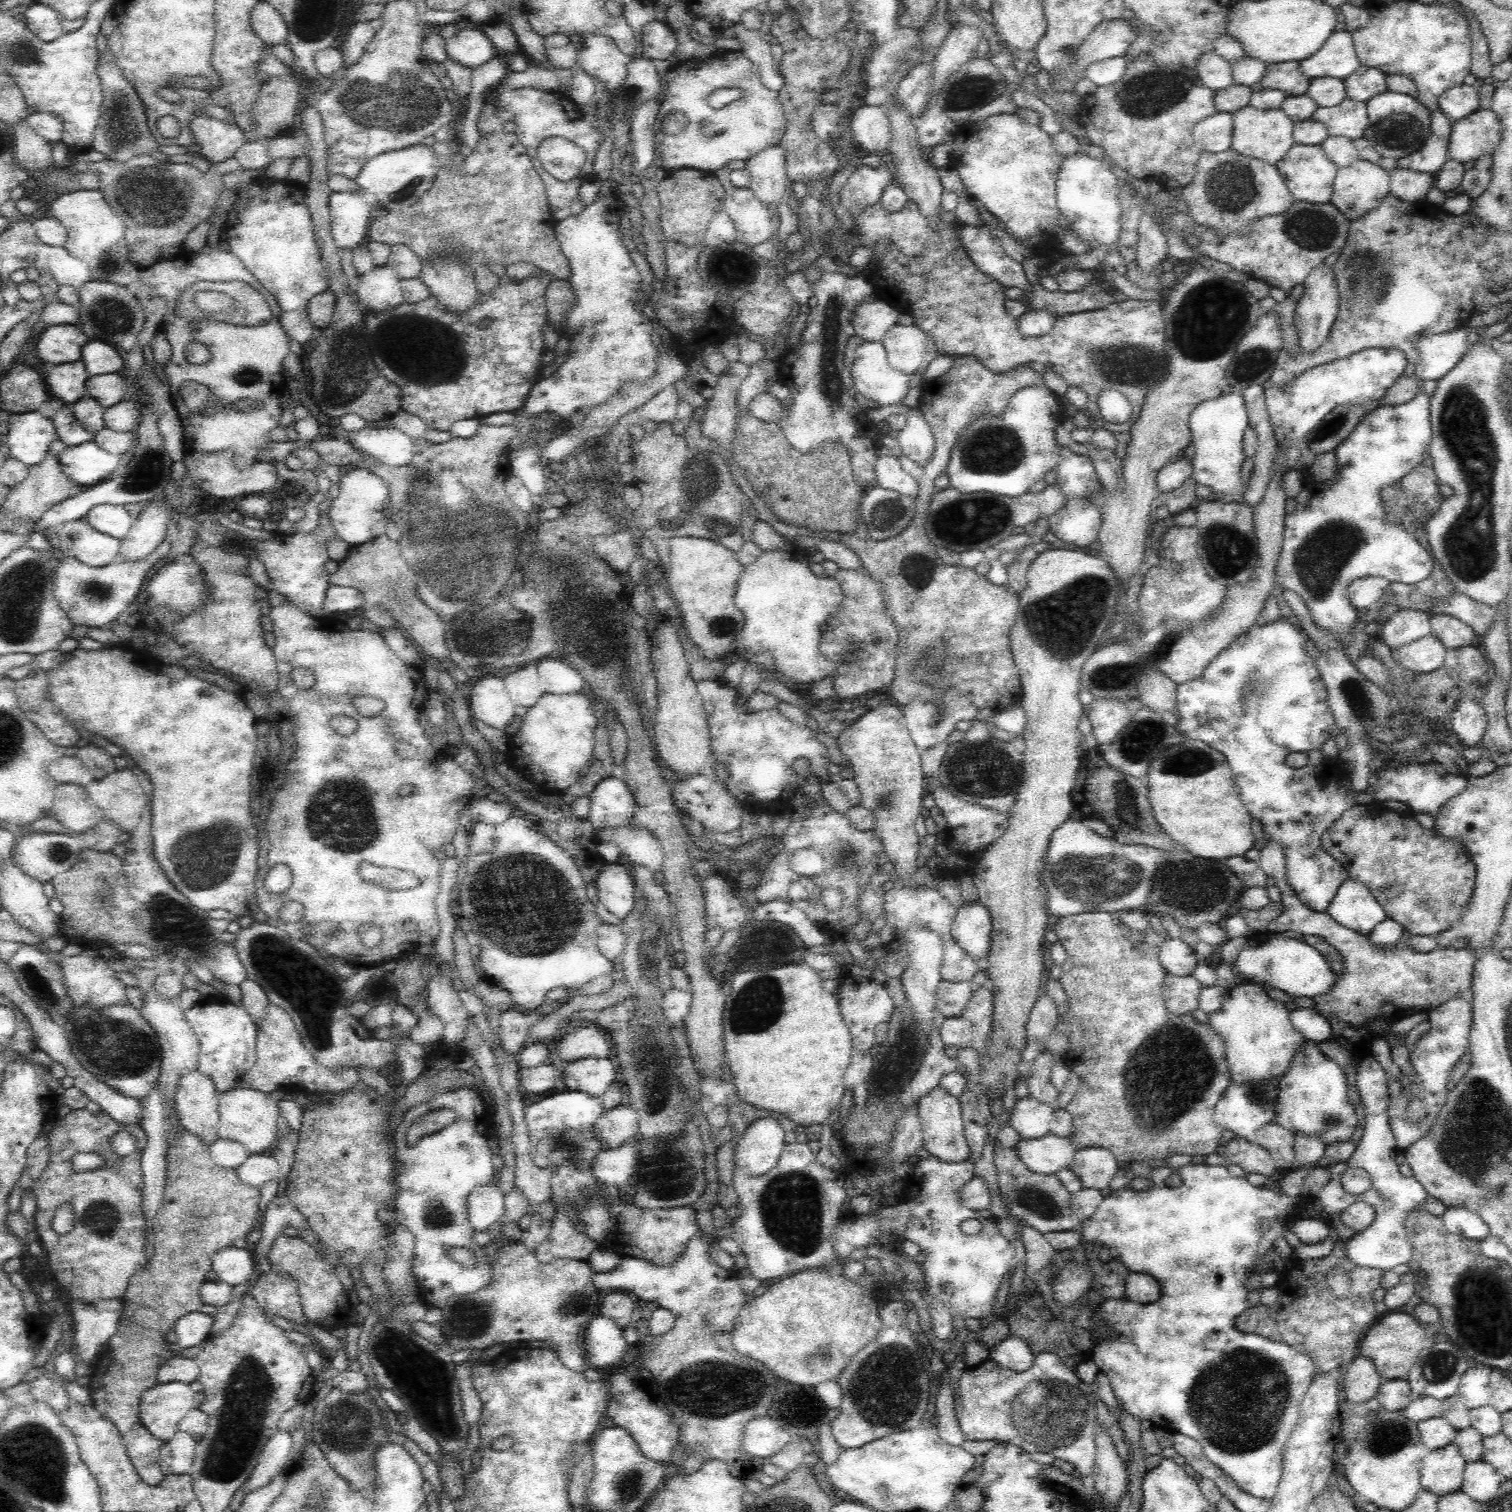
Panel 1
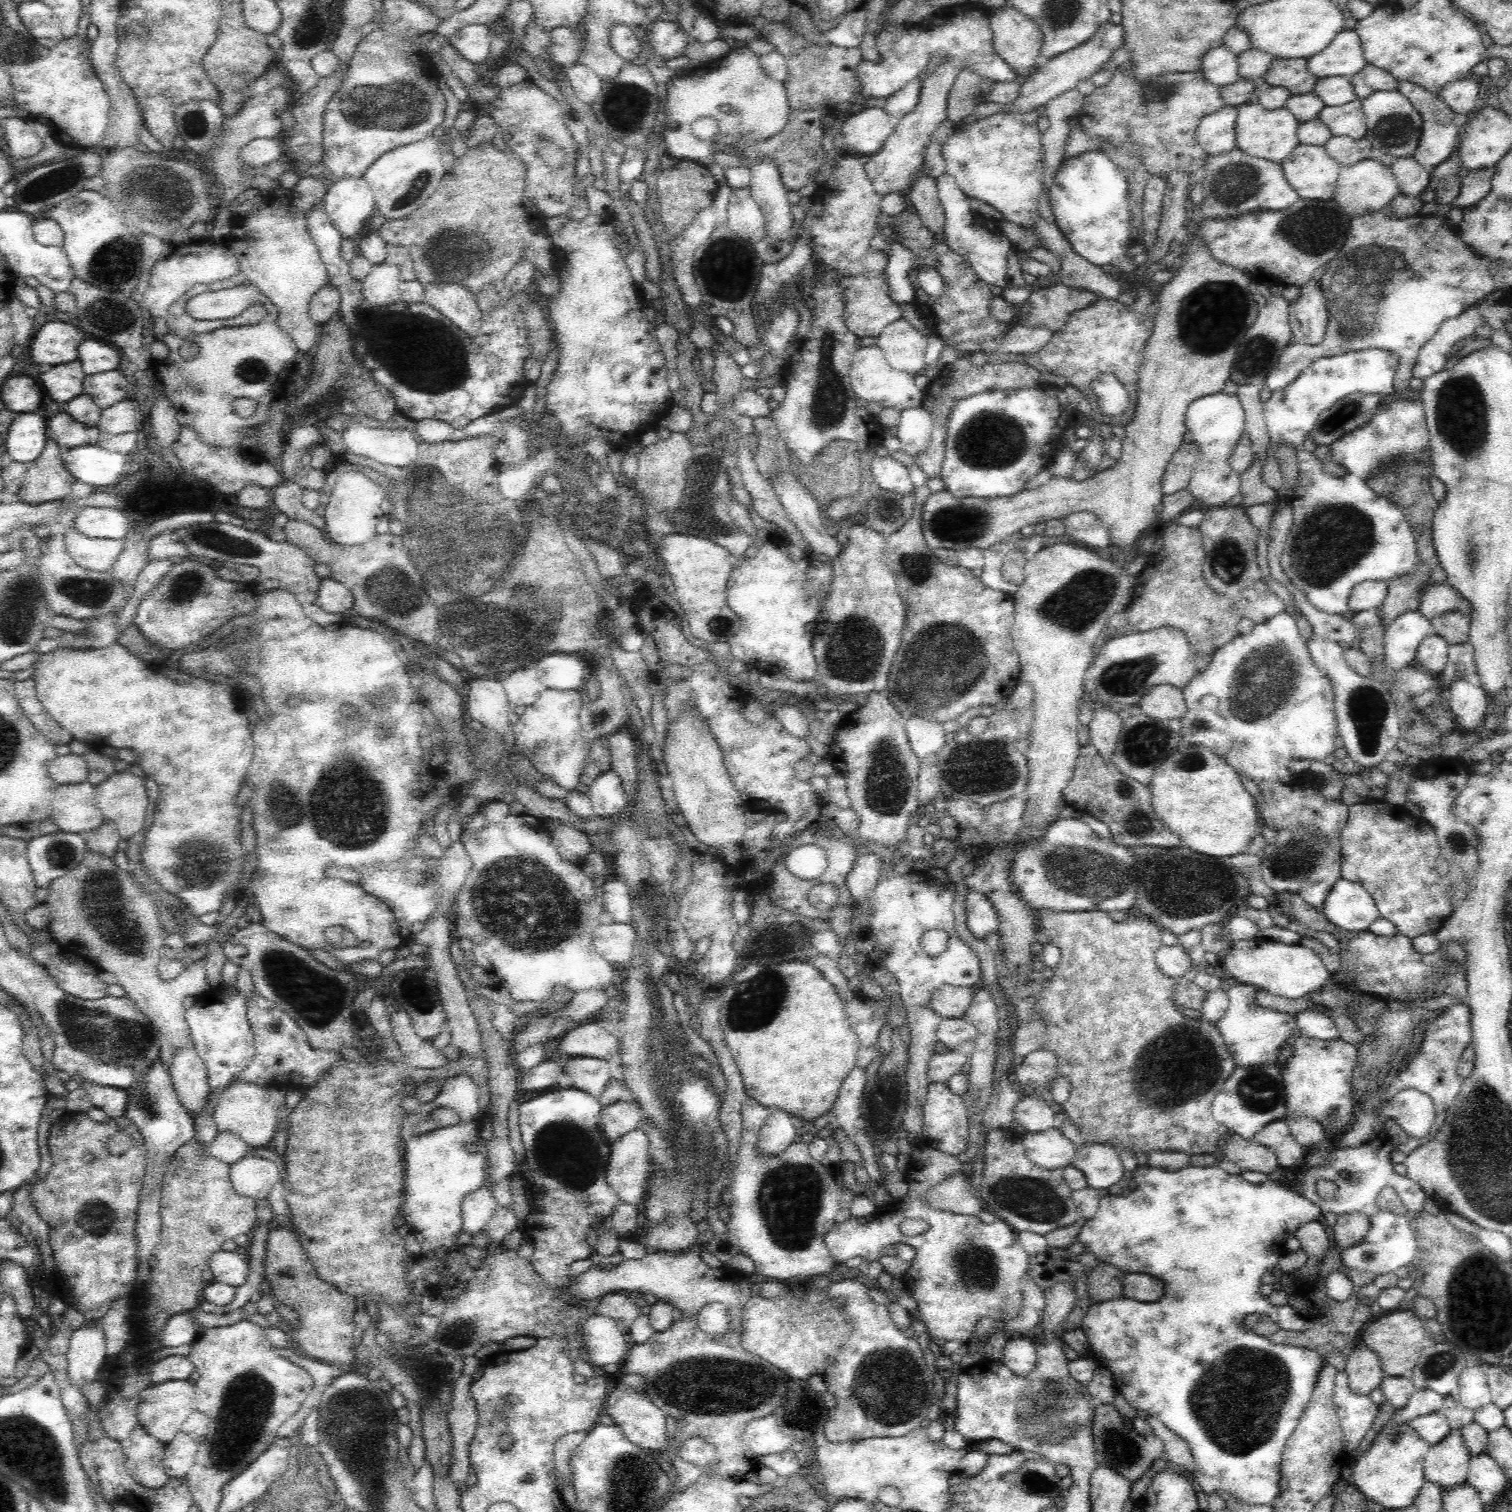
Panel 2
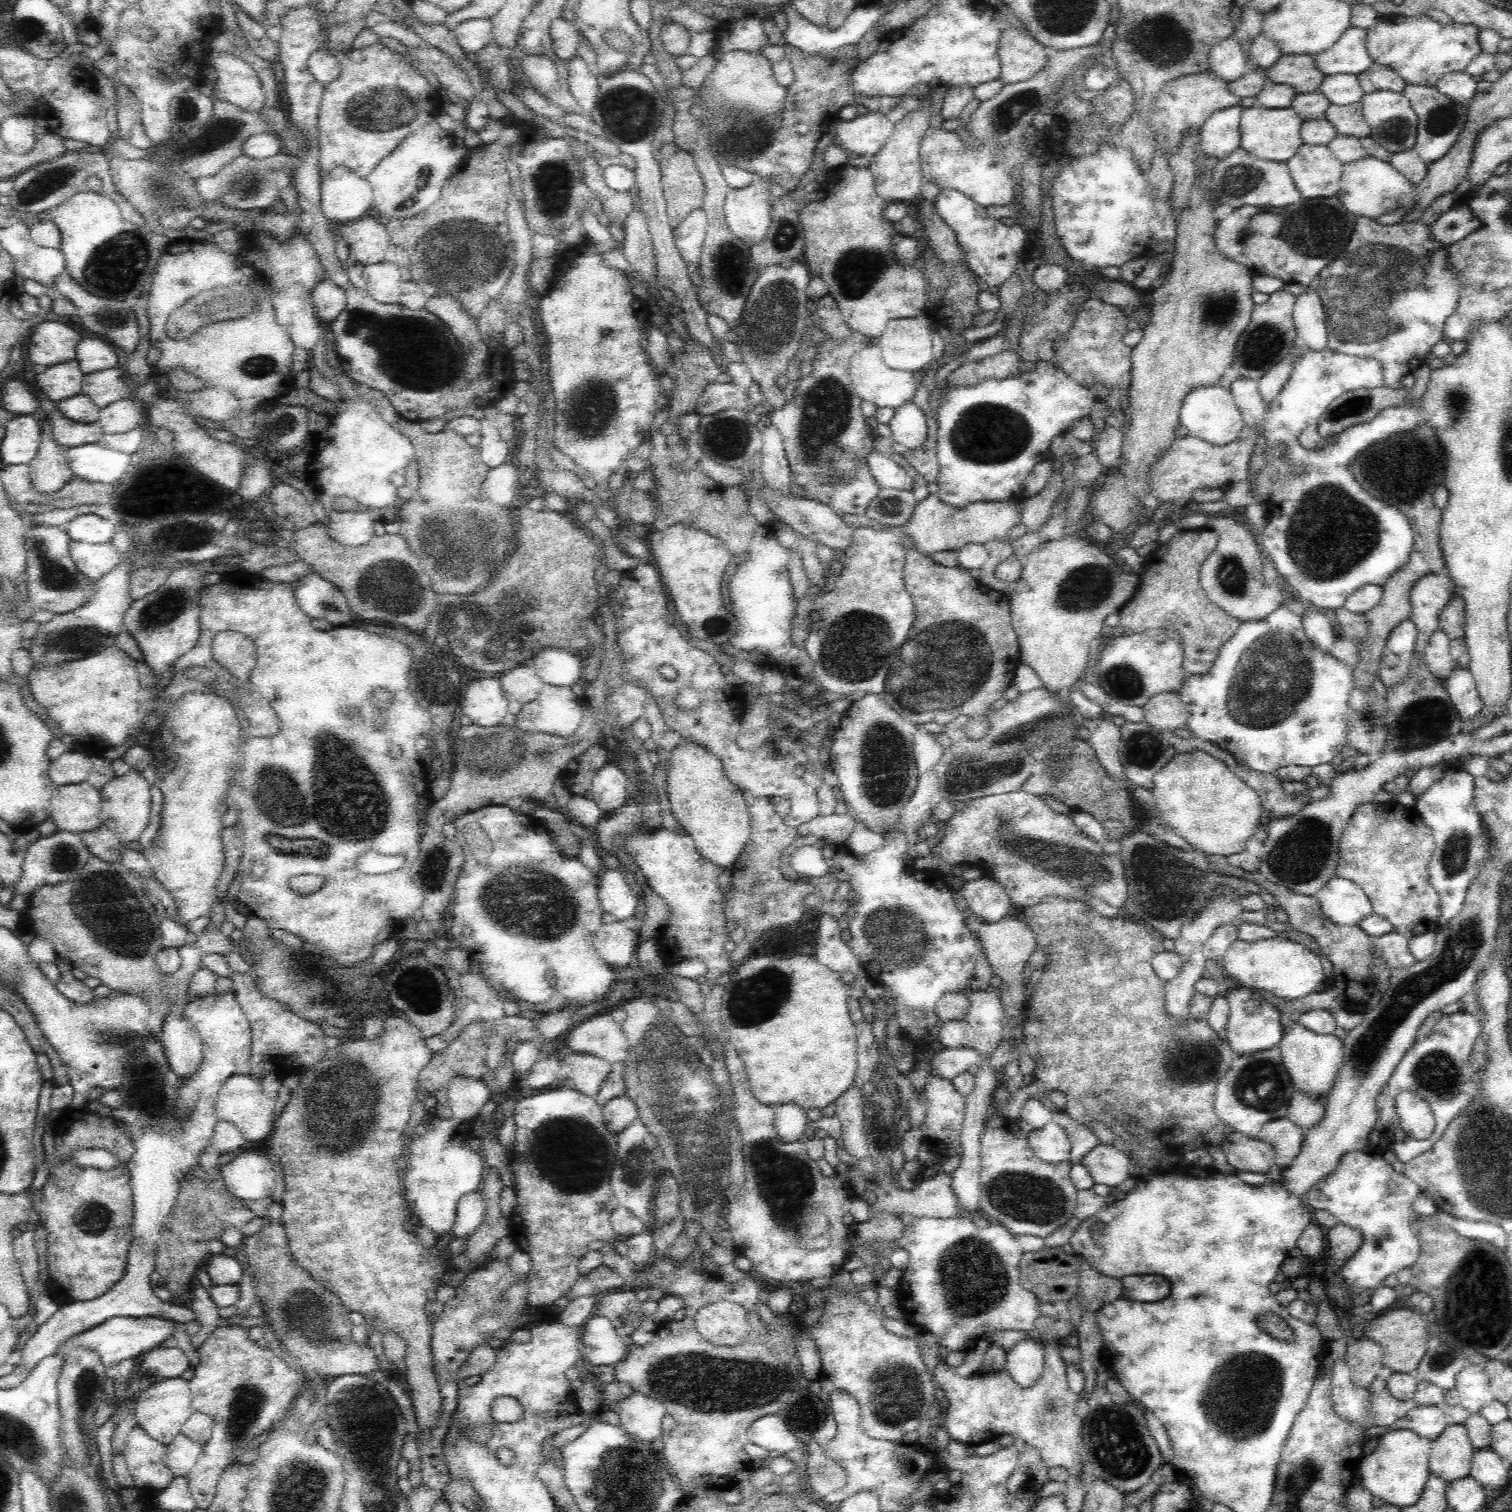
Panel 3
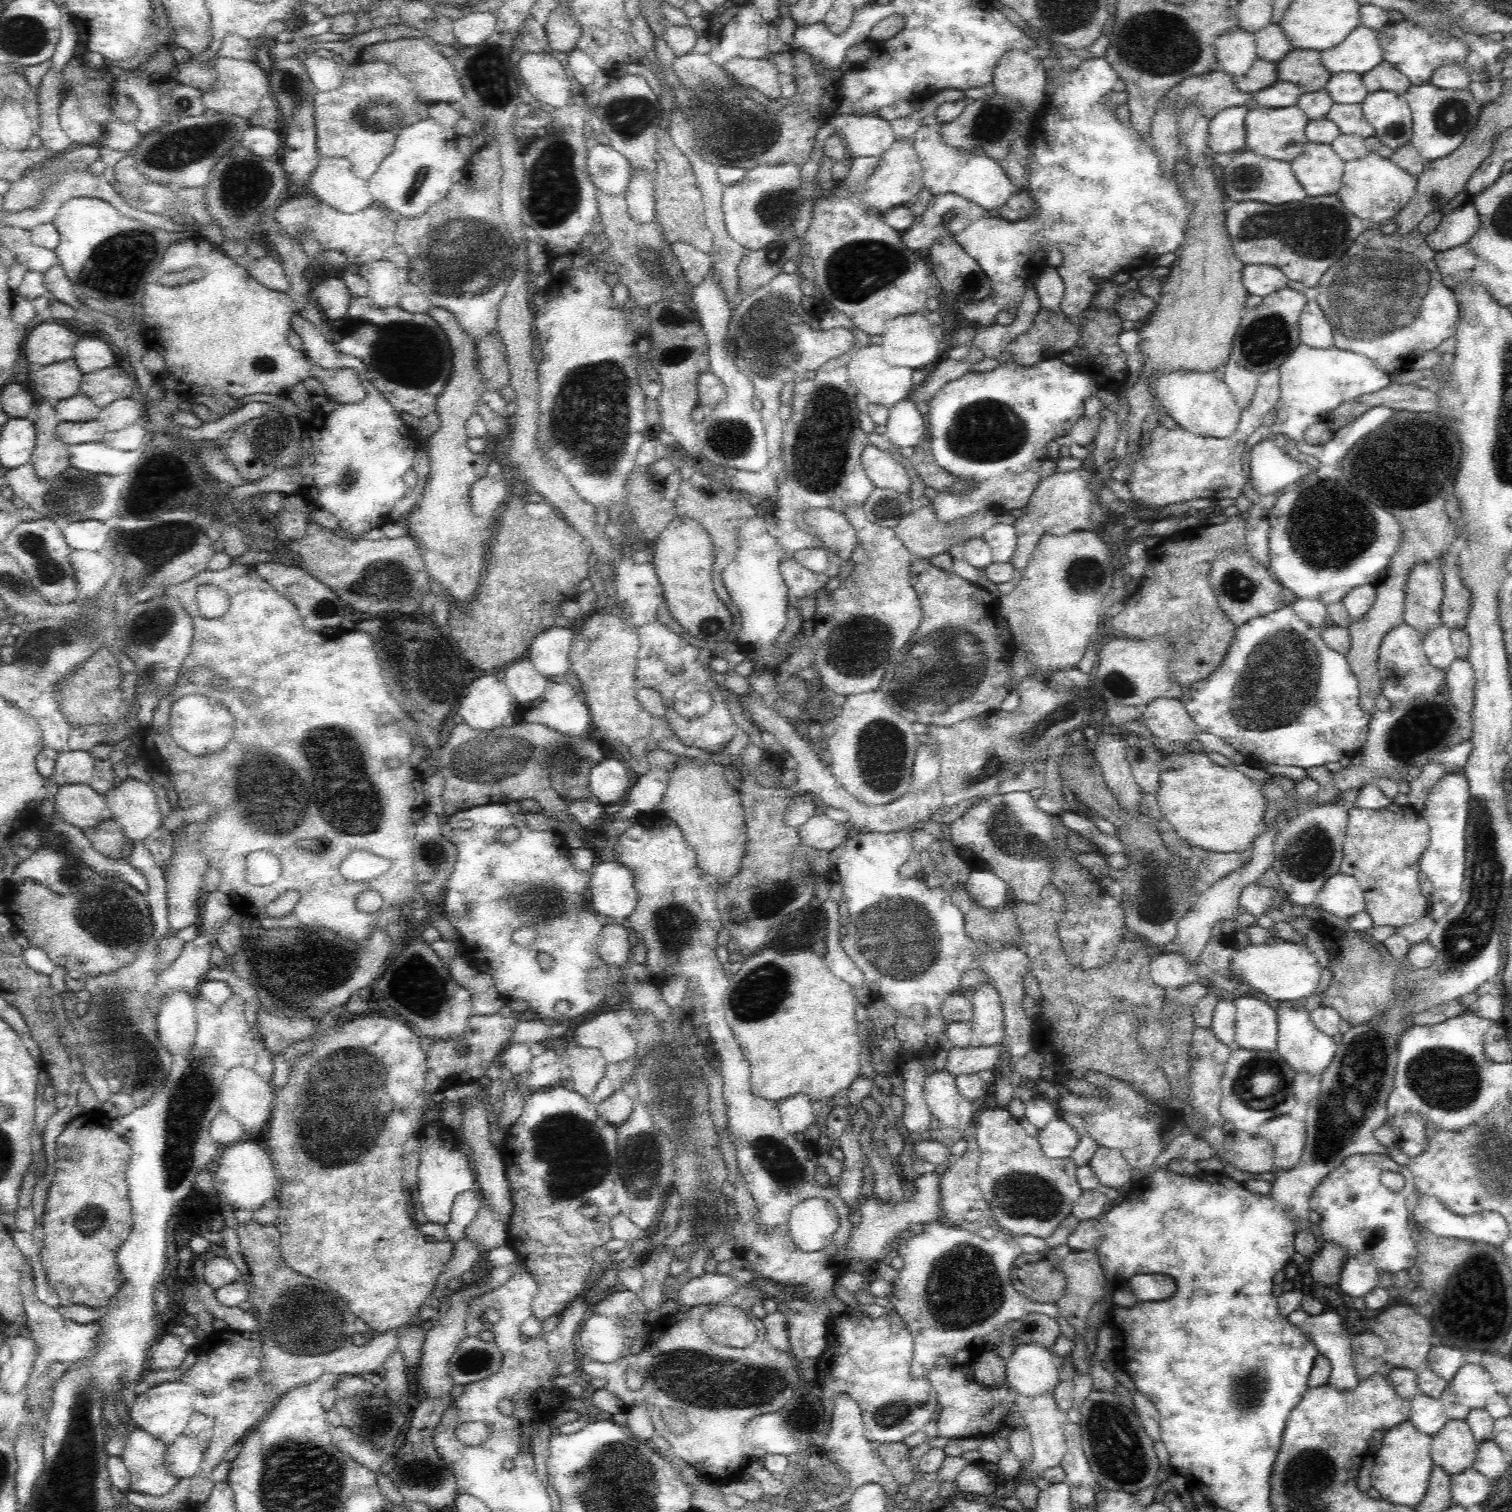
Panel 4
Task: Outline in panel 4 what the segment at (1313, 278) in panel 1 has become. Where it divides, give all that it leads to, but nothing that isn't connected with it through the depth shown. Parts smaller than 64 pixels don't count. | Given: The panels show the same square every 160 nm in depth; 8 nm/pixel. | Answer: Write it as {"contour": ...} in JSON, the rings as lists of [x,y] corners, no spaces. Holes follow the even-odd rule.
{"contour":[[[1308,301],[1300,313],[1299,339],[1302,344],[1315,349],[1333,345],[1333,328],[1316,301]]]}

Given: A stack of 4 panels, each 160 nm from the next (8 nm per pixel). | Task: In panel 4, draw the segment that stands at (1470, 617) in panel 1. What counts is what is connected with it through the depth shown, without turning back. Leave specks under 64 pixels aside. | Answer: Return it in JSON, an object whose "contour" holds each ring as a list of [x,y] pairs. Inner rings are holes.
{"contour":[[[1440,559],[1414,566],[1406,578],[1403,622],[1412,626],[1422,638],[1443,624],[1443,580]]]}

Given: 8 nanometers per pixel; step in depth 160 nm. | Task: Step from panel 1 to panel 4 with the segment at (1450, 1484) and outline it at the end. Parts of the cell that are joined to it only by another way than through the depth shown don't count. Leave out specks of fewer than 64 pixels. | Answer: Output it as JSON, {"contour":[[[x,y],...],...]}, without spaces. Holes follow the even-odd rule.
{"contour":[[[1450,1419],[1440,1432],[1432,1435],[1433,1465],[1450,1475],[1473,1468],[1477,1451],[1478,1442],[1465,1419]]]}

